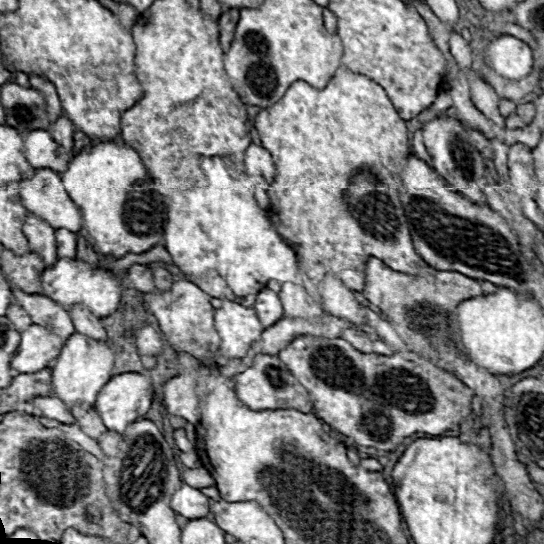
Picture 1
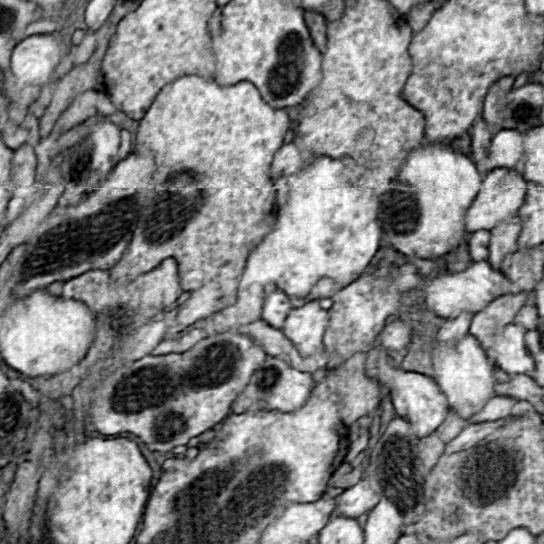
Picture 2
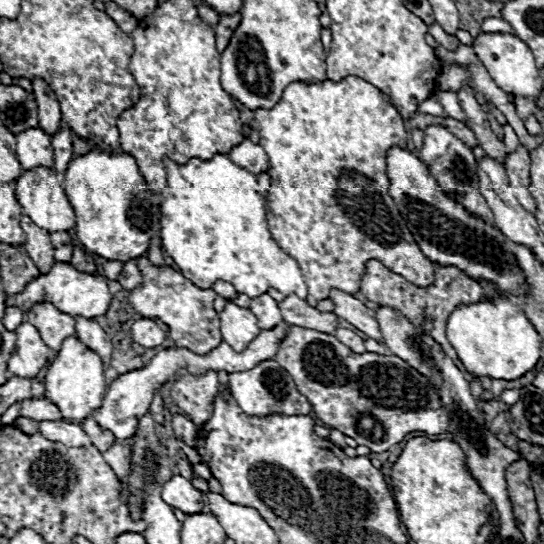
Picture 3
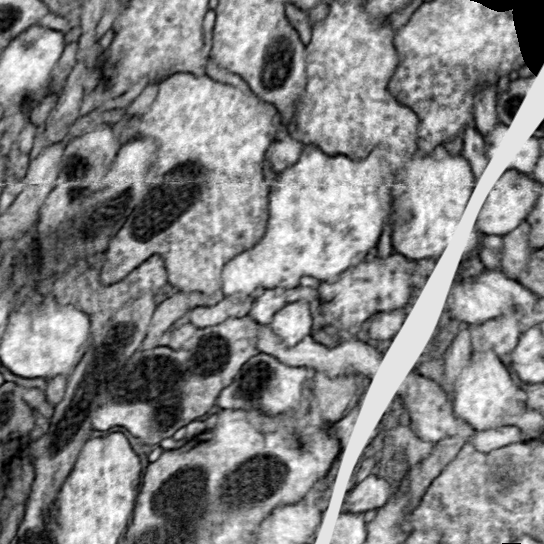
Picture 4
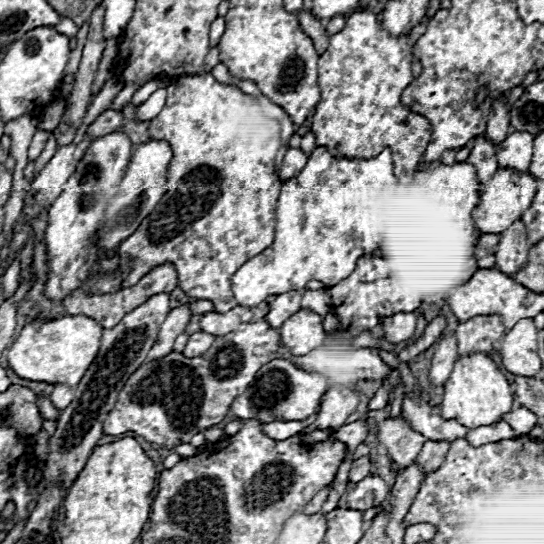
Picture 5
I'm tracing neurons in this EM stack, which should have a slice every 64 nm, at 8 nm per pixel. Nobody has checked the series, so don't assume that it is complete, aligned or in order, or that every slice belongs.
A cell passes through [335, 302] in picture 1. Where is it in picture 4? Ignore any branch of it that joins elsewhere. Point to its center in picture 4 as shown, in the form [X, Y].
[171, 309]

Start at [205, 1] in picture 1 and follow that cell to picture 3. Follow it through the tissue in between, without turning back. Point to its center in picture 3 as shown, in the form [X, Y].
[209, 17]

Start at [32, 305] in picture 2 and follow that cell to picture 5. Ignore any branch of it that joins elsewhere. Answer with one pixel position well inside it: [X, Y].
[59, 351]

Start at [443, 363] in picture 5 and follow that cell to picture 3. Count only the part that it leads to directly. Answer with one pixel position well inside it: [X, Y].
[89, 333]

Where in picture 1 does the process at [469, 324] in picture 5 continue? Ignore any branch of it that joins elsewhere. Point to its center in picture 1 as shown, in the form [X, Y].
[42, 311]

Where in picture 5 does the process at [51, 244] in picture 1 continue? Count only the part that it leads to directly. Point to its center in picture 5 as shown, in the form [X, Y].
[514, 253]

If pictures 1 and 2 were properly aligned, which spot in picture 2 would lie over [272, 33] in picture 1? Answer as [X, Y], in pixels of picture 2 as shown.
[271, 33]

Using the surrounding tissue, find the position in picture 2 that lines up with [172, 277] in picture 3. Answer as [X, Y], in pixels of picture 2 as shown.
[371, 277]

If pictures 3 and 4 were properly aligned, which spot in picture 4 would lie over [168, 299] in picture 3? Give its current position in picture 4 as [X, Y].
[366, 295]

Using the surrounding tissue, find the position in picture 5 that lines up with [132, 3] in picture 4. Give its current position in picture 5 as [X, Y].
[138, 6]

